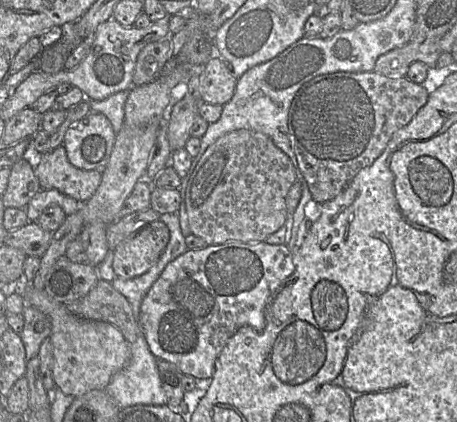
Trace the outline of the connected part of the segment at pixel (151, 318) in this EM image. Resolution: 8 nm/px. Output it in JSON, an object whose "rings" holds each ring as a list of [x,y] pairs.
{"rings":[[[227,241],[203,249],[188,249],[167,264],[141,302],[138,323],[150,351],[157,359],[175,364],[183,374],[212,378],[216,359],[239,328],[264,329],[267,299],[294,270],[293,252],[285,244]]]}

